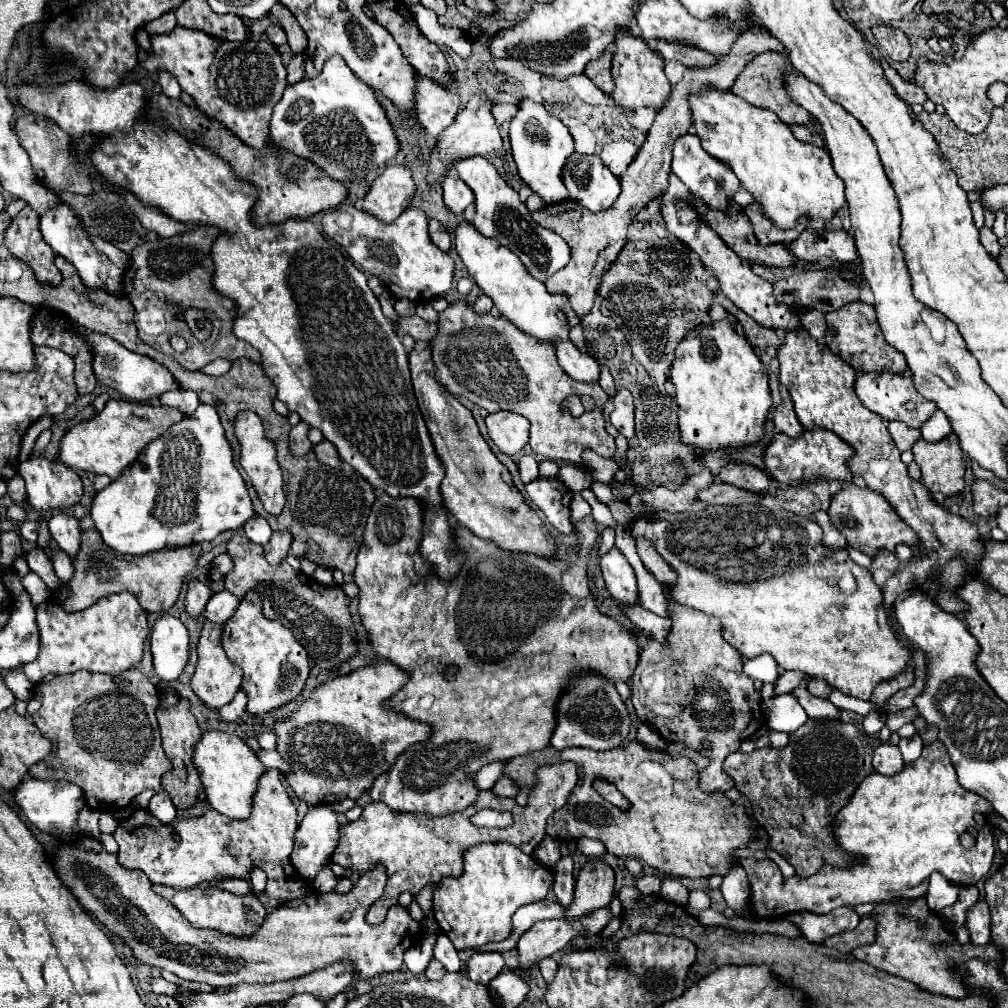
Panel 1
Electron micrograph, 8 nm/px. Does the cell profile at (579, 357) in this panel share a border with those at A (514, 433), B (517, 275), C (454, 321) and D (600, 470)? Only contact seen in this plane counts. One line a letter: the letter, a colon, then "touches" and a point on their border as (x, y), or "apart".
A: apart
B: touches (559, 337)
C: touches (565, 370)
D: apart

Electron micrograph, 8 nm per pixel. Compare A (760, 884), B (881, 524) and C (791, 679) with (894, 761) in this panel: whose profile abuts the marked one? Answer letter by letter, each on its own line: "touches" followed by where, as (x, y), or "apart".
A: touches (890, 775)
B: apart
C: apart

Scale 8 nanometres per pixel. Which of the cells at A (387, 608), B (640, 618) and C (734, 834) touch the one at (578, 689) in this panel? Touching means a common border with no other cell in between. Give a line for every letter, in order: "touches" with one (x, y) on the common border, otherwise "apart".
A: touches (567, 688)
B: apart
C: touches (586, 747)

